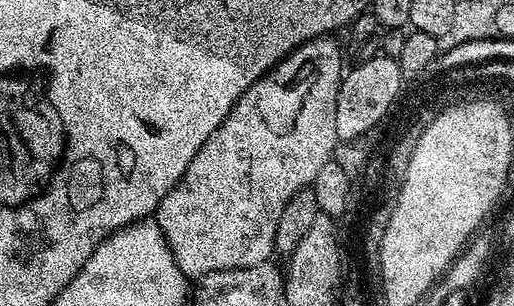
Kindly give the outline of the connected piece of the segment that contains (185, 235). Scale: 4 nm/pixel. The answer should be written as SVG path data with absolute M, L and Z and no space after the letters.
M326 35L320 36L316 40L306 41L305 44L293 50L285 60L280 60L274 65L258 82L254 82L250 86L250 90L246 90L246 94L242 94L238 98L238 102L230 110L230 114L226 114L226 118L218 126L218 130L214 130L214 134L210 134L210 138L206 138L202 150L198 150L198 154L194 154L194 162L190 162L190 166L186 166L186 174L182 174L182 178L169 190L166 198L162 198L162 202L154 213L154 219L170 246L170 254L174 254L174 262L178 262L178 270L182 270L184 276L199 278L218 270L234 270L235 268L266 264L273 259L272 256L276 252L274 234L278 230L278 218L282 218L282 206L286 206L286 202L290 202L290 198L294 198L294 194L298 194L315 182L318 178L318 170L322 170L322 166L326 166L326 162L333 159L338 143L334 114L338 106L338 90L340 82L344 78L346 63L344 64L345 57L342 55L341 45L339 48L332 40L335 39L331 35Z

